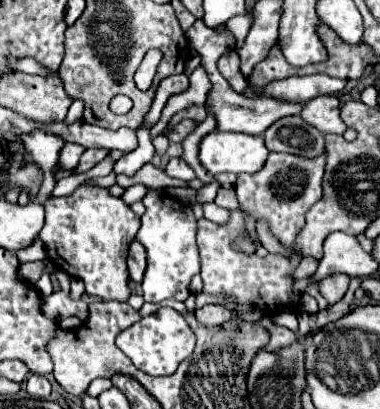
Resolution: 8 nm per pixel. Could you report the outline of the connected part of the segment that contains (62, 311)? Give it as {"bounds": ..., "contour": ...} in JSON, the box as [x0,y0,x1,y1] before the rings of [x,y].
{"bounds":[43,269,89,321],"contour":[[[61,269],[55,272],[55,276],[60,282],[61,291],[51,293],[49,297],[43,299],[43,311],[47,311],[47,315],[51,315],[53,319],[59,319],[59,321],[69,317],[69,315],[77,315],[81,321],[85,321],[87,311],[89,311],[87,303],[69,299],[71,277]]]}

